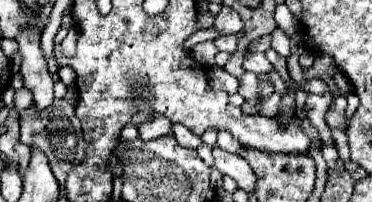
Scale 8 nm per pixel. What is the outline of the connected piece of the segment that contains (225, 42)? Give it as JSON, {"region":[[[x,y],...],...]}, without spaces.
{"region":[[[221,35],[215,39],[215,45],[219,51],[227,51],[227,53],[235,53],[237,51],[237,39],[235,35]]]}

